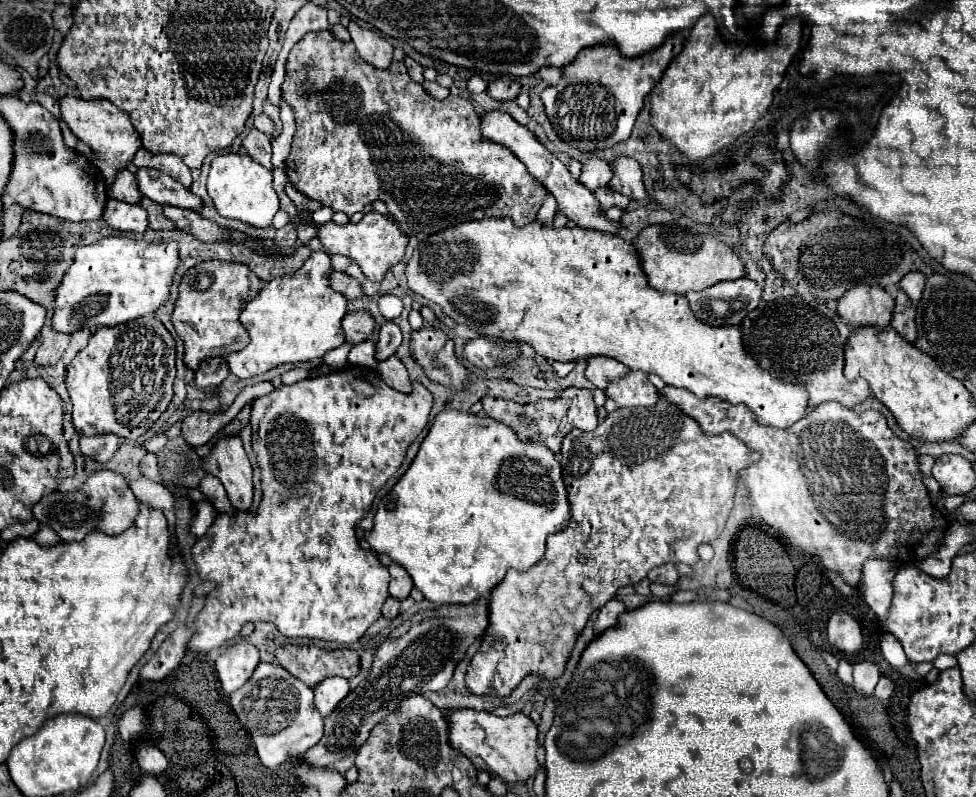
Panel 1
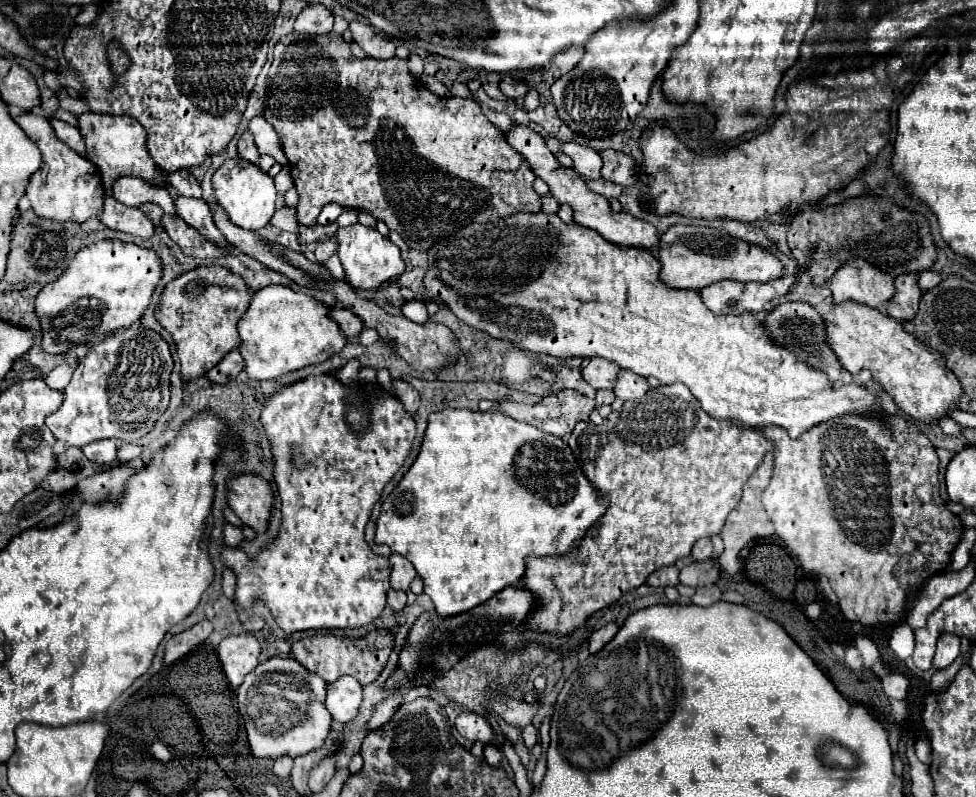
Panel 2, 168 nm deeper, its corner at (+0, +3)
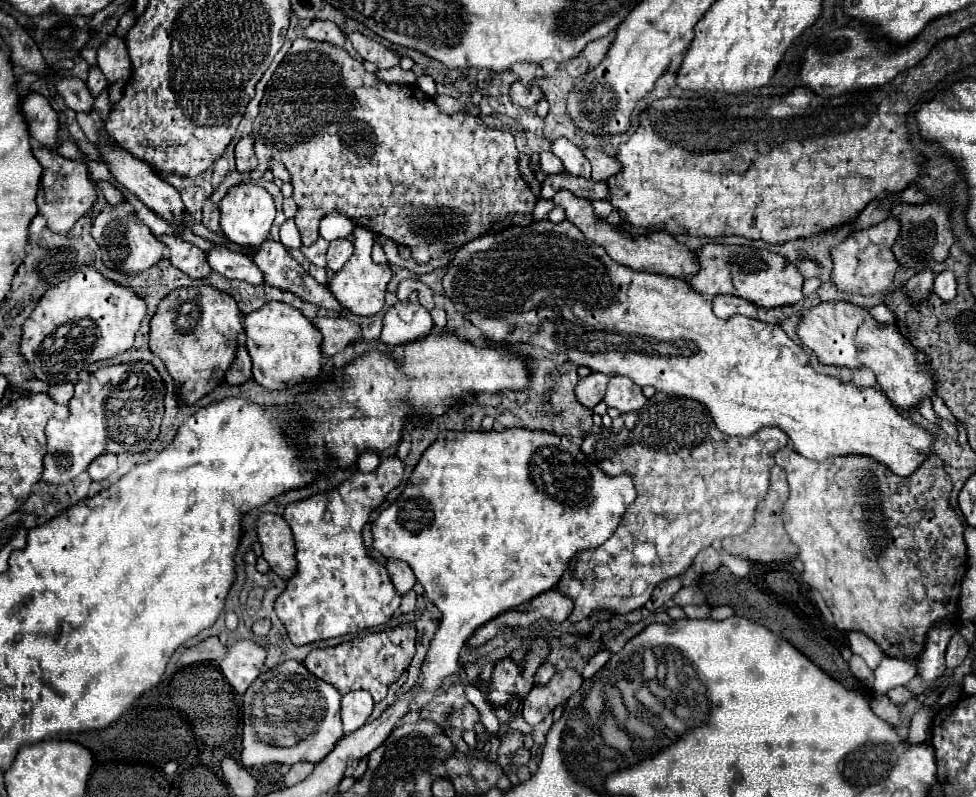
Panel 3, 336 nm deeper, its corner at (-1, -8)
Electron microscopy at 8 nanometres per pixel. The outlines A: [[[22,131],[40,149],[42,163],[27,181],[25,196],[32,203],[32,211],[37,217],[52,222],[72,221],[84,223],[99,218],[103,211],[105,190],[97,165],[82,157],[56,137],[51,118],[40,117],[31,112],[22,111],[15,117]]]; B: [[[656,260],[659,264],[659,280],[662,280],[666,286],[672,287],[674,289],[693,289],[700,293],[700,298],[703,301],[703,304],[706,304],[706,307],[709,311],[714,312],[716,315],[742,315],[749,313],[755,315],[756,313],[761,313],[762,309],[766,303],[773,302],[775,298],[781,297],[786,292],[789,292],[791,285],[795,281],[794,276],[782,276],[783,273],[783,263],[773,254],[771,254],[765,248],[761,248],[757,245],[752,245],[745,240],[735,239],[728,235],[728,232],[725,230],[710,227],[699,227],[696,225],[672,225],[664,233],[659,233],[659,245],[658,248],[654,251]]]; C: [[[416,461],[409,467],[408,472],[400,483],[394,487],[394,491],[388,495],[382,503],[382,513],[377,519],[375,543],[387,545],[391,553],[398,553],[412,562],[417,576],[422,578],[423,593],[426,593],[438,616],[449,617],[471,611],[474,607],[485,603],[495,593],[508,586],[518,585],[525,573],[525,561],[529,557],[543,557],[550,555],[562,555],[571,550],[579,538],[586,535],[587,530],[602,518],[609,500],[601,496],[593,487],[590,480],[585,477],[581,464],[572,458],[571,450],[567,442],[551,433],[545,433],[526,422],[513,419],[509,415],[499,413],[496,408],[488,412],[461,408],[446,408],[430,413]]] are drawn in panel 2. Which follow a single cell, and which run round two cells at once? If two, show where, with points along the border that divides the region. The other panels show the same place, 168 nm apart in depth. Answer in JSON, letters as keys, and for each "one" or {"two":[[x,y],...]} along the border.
{"A":"one","B":{"two":[[781,276],[765,282],[717,280],[699,292]]},"C":"one"}

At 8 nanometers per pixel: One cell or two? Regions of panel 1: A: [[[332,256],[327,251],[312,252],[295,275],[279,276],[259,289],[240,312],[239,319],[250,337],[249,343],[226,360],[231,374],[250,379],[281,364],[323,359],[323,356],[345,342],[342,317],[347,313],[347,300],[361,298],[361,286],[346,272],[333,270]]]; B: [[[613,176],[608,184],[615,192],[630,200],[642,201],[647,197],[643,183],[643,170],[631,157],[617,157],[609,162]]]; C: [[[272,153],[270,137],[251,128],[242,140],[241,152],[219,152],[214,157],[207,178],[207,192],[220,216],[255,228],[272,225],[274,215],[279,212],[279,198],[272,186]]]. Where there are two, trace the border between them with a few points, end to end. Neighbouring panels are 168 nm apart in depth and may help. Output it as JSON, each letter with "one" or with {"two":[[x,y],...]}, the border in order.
{"A":{"two":[[333,270],[328,274],[329,285],[347,299]]},"B":"one","C":{"two":[[241,151],[256,161],[271,171]]}}

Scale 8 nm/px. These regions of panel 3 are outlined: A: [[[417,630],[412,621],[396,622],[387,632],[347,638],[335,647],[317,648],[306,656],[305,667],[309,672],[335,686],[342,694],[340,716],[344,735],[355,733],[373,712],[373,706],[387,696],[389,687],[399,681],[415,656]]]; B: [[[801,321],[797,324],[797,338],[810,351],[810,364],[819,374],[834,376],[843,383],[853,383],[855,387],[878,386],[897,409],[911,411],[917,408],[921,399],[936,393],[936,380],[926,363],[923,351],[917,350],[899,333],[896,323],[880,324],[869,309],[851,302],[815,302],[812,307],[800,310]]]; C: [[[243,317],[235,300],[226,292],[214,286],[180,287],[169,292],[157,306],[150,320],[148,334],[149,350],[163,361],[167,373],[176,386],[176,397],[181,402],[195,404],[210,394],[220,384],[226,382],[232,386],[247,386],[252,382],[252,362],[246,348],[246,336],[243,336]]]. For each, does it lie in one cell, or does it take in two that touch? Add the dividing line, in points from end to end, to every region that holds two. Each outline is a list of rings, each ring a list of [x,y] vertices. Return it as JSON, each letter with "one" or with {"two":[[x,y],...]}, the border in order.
{"A":{"two":[[342,695],[356,689],[364,689],[376,702]]},"B":{"two":[[811,354],[823,364],[850,368],[868,367],[874,373],[877,385]]},"C":{"two":[[241,331],[236,339],[234,357],[223,378],[225,381]]}}

